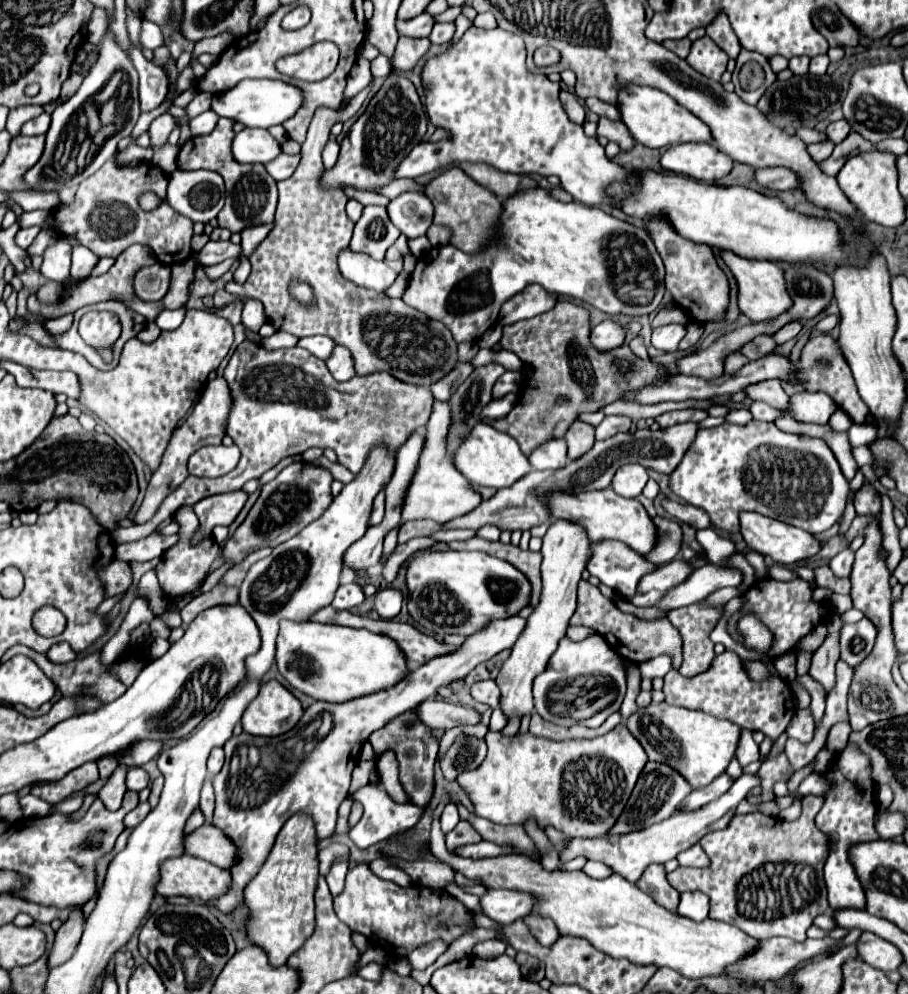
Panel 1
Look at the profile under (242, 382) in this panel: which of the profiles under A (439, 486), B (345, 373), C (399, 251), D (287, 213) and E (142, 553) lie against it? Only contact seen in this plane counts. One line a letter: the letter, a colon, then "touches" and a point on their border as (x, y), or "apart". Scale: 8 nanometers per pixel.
A: touches (430, 413)
B: touches (334, 377)
C: apart
D: touches (394, 377)
E: touches (135, 539)

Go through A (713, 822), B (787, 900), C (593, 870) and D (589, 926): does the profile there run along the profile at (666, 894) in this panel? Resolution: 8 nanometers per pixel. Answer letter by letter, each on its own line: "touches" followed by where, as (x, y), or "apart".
A: touches (646, 867)
B: touches (671, 885)
C: apart
D: touches (653, 899)

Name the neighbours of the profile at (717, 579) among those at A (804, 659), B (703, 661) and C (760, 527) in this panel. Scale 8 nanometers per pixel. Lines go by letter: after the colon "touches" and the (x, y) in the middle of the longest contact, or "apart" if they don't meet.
A: apart
B: touches (691, 604)
C: apart

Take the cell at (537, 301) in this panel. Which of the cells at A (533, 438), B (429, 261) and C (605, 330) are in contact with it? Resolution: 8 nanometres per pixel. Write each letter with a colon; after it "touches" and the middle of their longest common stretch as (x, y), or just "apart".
A: touches (532, 317)
B: touches (522, 290)
C: apart

